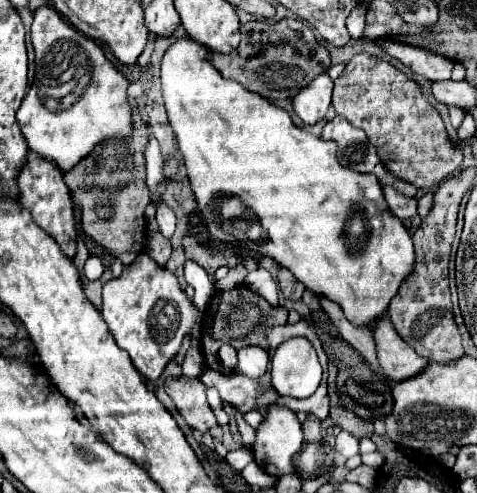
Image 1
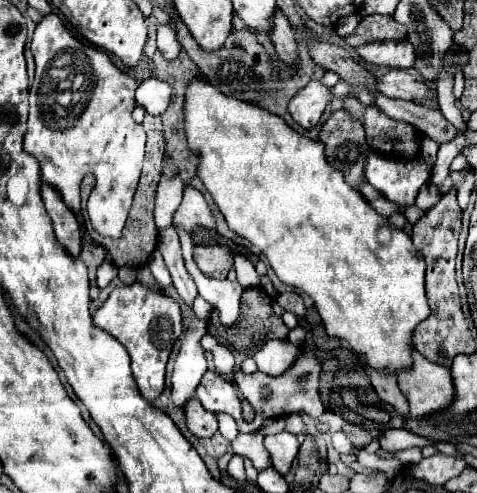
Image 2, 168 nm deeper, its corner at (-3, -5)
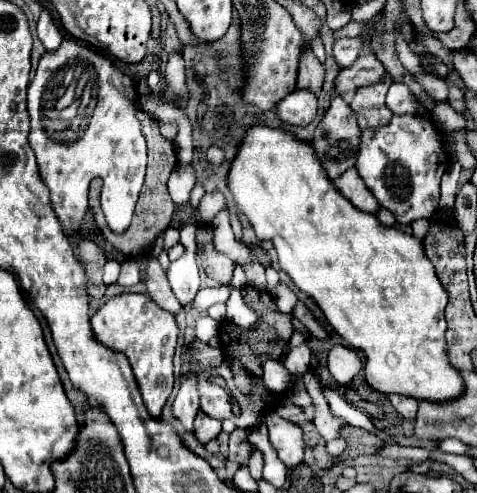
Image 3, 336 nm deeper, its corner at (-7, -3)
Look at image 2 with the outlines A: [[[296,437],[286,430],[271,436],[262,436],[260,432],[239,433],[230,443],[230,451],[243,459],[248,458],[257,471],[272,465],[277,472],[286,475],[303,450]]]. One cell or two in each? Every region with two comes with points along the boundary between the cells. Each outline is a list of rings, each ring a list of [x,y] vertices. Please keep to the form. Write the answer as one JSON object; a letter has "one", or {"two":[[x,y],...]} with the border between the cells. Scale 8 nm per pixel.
{"A":{"two":[[264,436],[263,446],[267,451],[271,464]]}}

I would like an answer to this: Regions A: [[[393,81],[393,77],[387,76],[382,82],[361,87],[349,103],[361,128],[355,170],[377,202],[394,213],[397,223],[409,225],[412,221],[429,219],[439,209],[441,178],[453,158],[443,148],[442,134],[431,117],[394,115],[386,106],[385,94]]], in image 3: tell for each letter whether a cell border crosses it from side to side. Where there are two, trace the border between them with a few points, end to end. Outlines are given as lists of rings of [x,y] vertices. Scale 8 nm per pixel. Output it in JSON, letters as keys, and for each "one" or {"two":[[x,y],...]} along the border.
{"A":{"two":[[395,115],[385,125],[361,130]]}}

